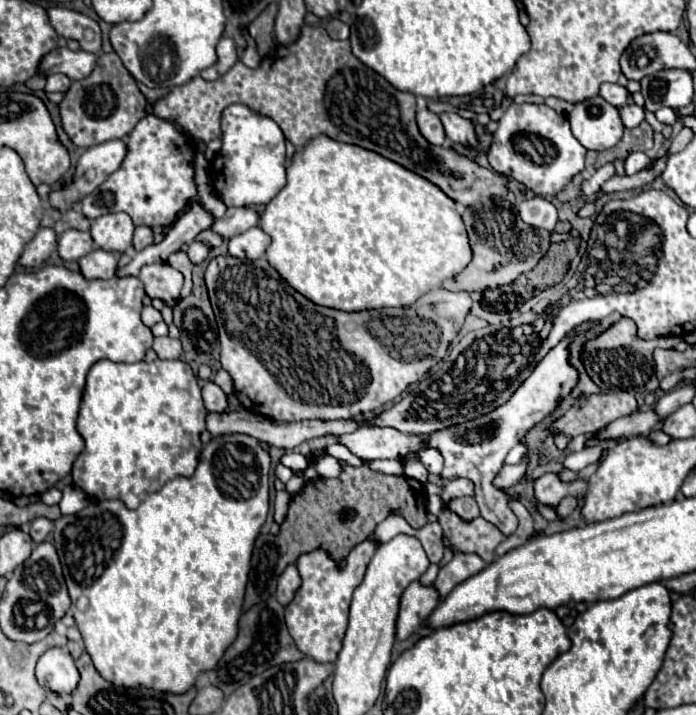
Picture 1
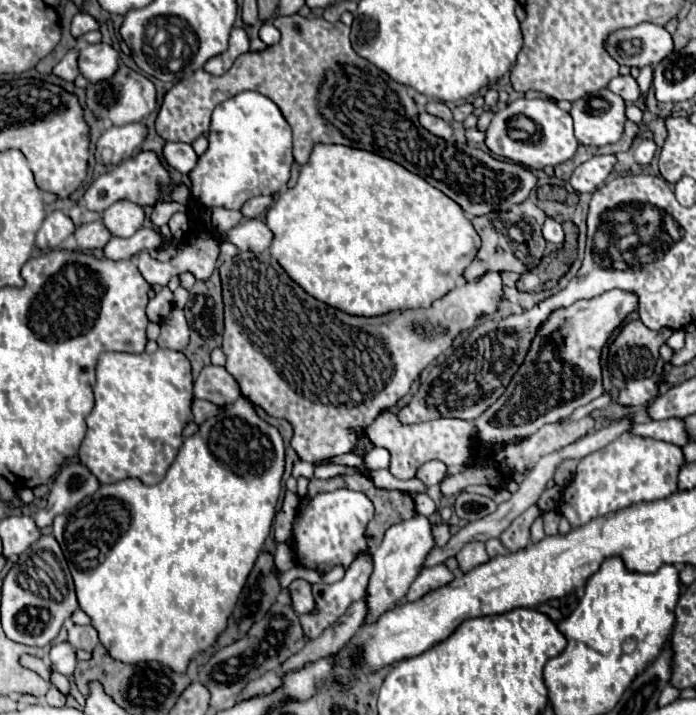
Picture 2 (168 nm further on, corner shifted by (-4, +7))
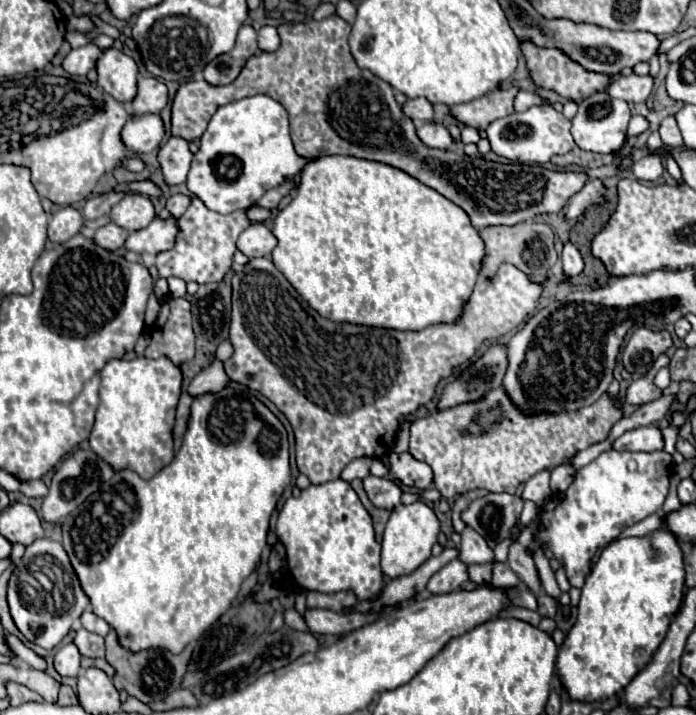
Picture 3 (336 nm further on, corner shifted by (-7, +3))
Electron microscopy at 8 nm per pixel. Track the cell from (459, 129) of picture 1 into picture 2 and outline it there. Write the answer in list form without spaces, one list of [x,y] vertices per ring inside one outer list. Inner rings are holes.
[[[427,102],[425,104],[425,110],[429,112],[429,114],[433,114],[433,116],[439,116],[439,118],[443,118],[445,122],[451,122],[451,110],[443,104],[443,102]]]

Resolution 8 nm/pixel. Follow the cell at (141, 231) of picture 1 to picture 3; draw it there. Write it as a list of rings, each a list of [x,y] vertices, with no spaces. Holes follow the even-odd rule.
[[[176,194],[176,196],[170,196],[170,198],[166,200],[166,208],[168,208],[168,212],[170,212],[174,218],[180,218],[180,216],[184,214],[184,210],[188,208],[188,204],[190,204],[190,198],[184,196],[184,194]]]

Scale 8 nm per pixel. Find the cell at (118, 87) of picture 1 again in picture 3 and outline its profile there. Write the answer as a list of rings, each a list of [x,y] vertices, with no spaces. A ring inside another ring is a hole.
[[[138,78],[138,94],[136,98],[130,102],[132,110],[130,116],[144,116],[144,114],[160,114],[160,110],[166,106],[168,102],[168,88],[164,86],[164,82],[156,80],[156,78]]]

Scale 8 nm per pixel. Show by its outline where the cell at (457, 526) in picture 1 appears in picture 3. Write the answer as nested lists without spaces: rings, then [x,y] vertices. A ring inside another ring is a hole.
[[[494,562],[492,564],[492,586],[504,586],[504,588],[514,588],[520,584],[518,576],[506,566],[506,562]]]

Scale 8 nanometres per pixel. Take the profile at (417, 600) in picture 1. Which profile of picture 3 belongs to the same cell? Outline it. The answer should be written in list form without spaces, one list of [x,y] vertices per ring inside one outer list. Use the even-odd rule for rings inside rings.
[[[458,558],[448,562],[444,568],[440,568],[428,582],[426,590],[430,594],[446,594],[452,590],[460,590],[460,586],[468,580],[466,574],[466,564],[460,562]]]

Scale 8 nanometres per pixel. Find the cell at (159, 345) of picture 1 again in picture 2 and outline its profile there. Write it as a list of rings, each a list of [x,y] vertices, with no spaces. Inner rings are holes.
[[[173,308],[169,312],[169,318],[161,322],[161,334],[157,338],[157,344],[159,348],[179,350],[179,352],[189,344],[189,326],[181,308]]]

